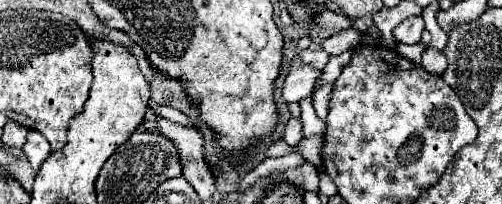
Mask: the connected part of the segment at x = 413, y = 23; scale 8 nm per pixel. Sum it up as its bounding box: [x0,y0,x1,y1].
[393,17,425,45]

